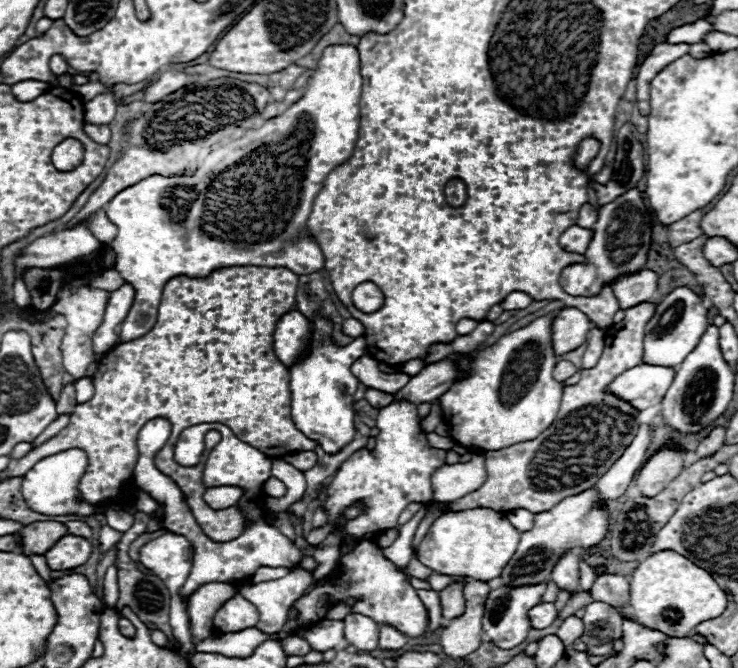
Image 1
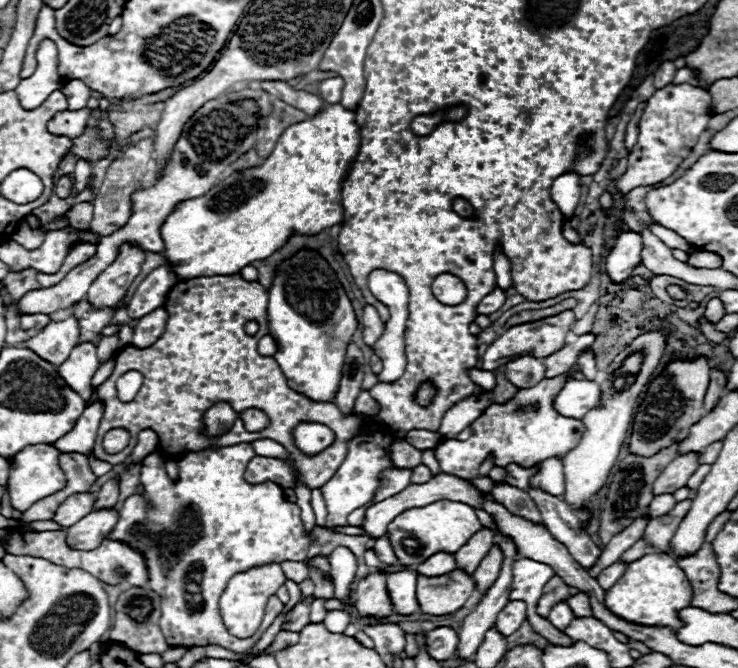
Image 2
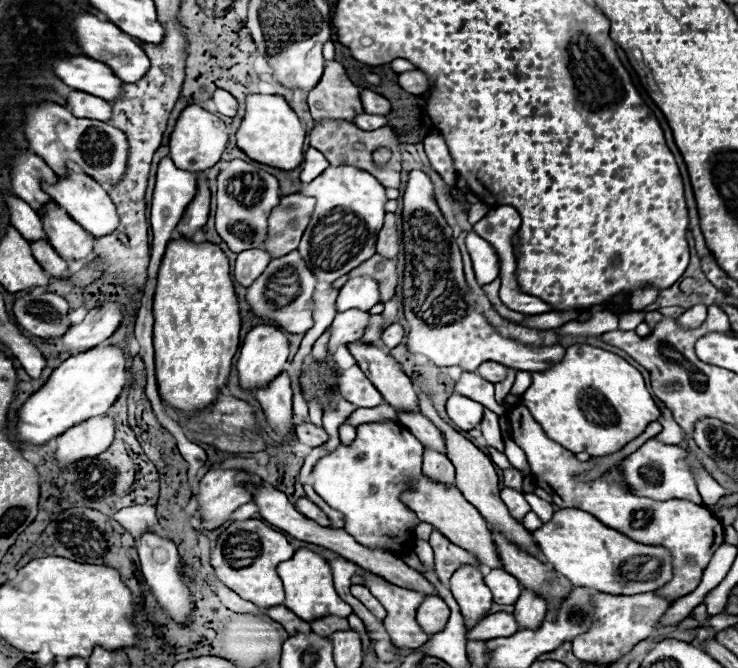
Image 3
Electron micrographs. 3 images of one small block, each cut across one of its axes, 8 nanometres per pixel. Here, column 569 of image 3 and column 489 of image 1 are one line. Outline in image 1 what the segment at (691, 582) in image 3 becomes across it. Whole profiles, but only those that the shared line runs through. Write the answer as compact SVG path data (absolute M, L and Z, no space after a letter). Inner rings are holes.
M650 302L628 308L624 320L606 330L606 346L598 364L594 368L580 370L582 376L578 384L564 386L560 412L546 432L528 442L482 452L486 458L486 480L482 488L452 502L454 512L482 506L496 512L526 508L532 514L538 514L546 512L546 508L554 508L558 500L584 492L598 482L614 460L622 456L640 426L636 410L630 404L604 394L604 386L620 372L642 364L644 326L652 318L654 308L656 306Z

